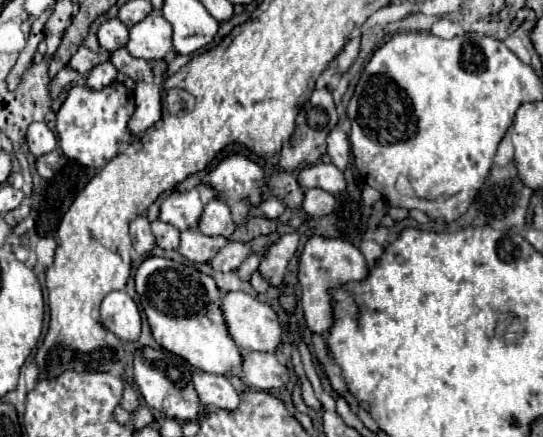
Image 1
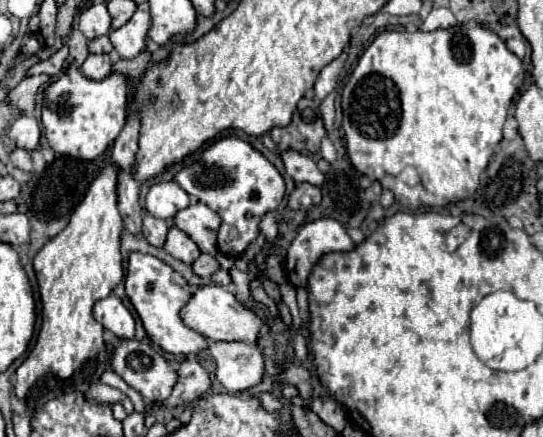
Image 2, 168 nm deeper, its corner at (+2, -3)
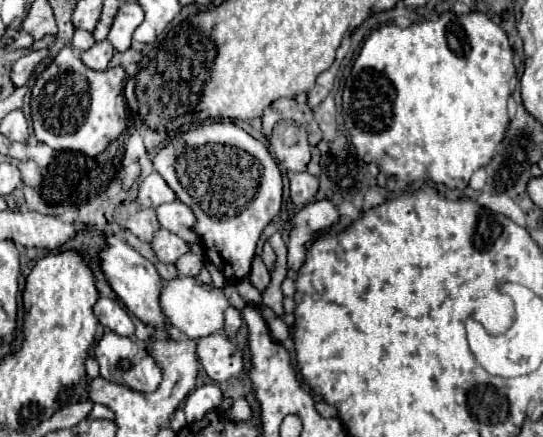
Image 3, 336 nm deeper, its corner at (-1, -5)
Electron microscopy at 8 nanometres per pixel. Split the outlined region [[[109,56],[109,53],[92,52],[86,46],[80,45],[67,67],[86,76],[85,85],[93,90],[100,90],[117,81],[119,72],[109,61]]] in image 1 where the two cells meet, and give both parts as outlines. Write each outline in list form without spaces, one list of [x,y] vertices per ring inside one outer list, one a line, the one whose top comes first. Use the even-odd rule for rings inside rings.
[[[80,45],[78,51],[70,58],[67,67],[76,70],[76,72],[79,72],[83,76],[87,76],[93,66],[109,60],[109,56],[109,53],[101,53],[100,51],[92,52],[92,50],[88,50],[86,46]]]
[[[105,60],[93,66],[92,70],[85,77],[85,85],[88,85],[93,90],[100,90],[117,81],[118,73],[112,62]]]

